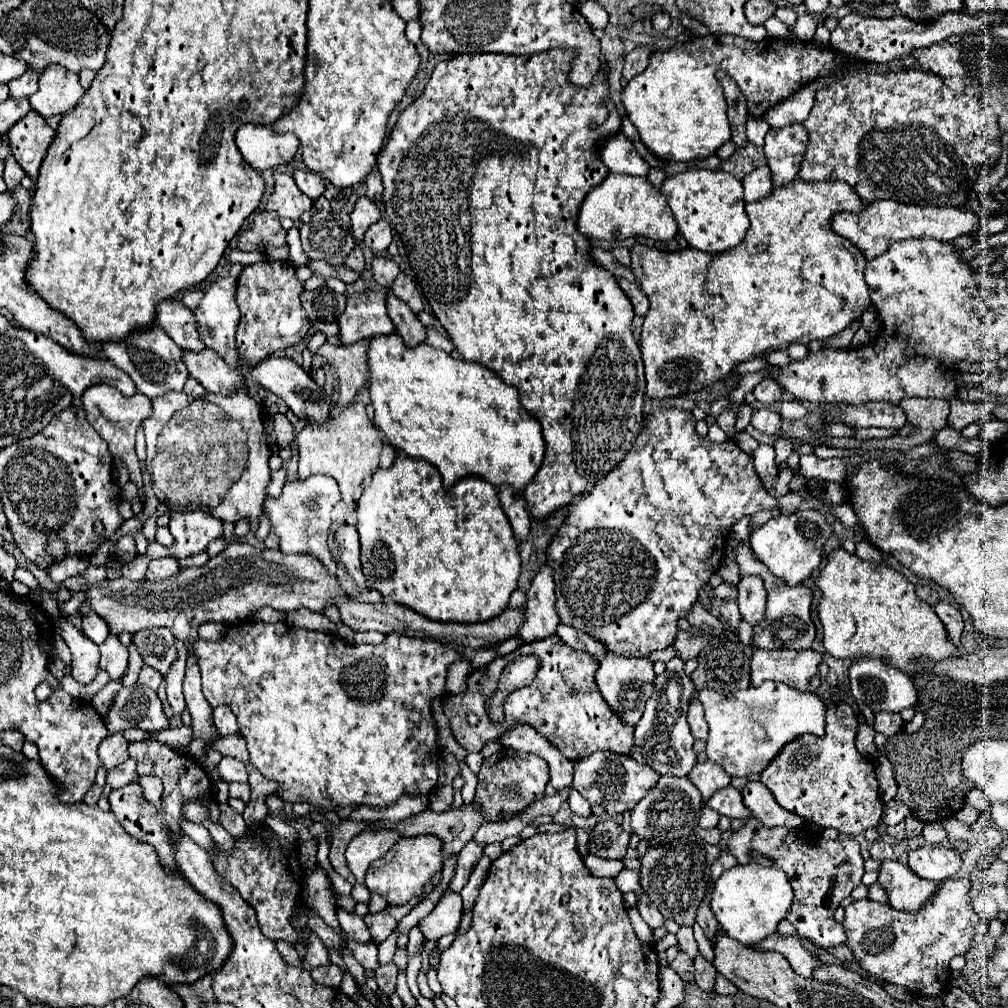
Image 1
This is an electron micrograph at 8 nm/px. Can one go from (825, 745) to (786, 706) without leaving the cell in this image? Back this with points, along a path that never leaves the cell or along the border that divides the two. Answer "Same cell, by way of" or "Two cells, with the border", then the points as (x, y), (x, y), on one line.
Two cells, with the border (777, 753), (780, 752), (782, 746), (785, 746), (790, 740), (802, 734), (812, 733), (819, 737), (823, 736), (825, 732), (825, 704)

